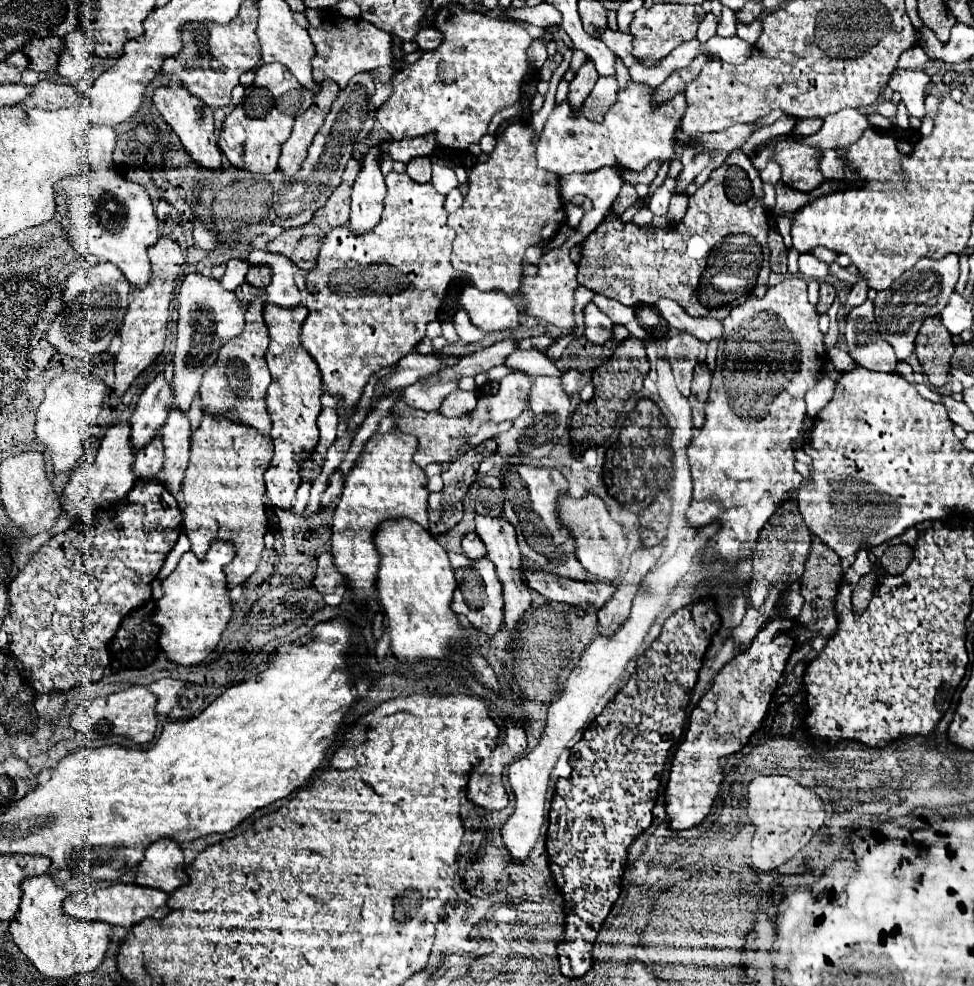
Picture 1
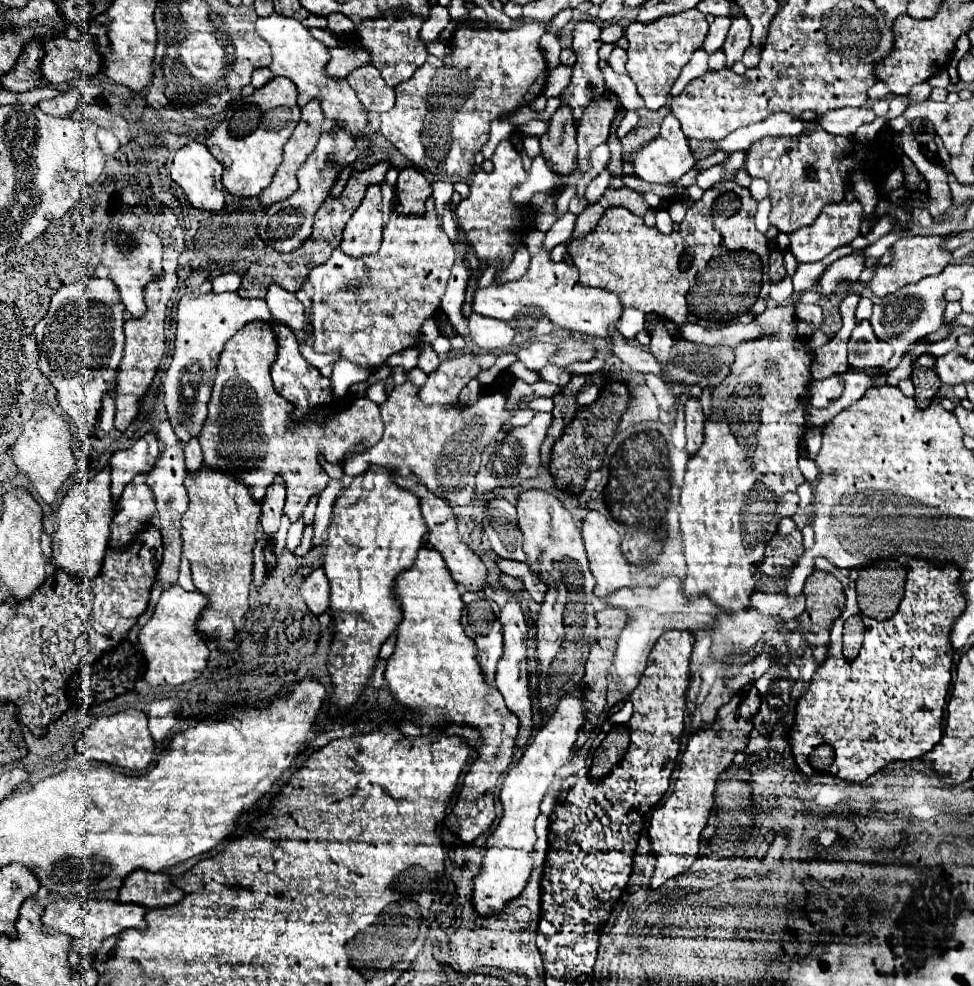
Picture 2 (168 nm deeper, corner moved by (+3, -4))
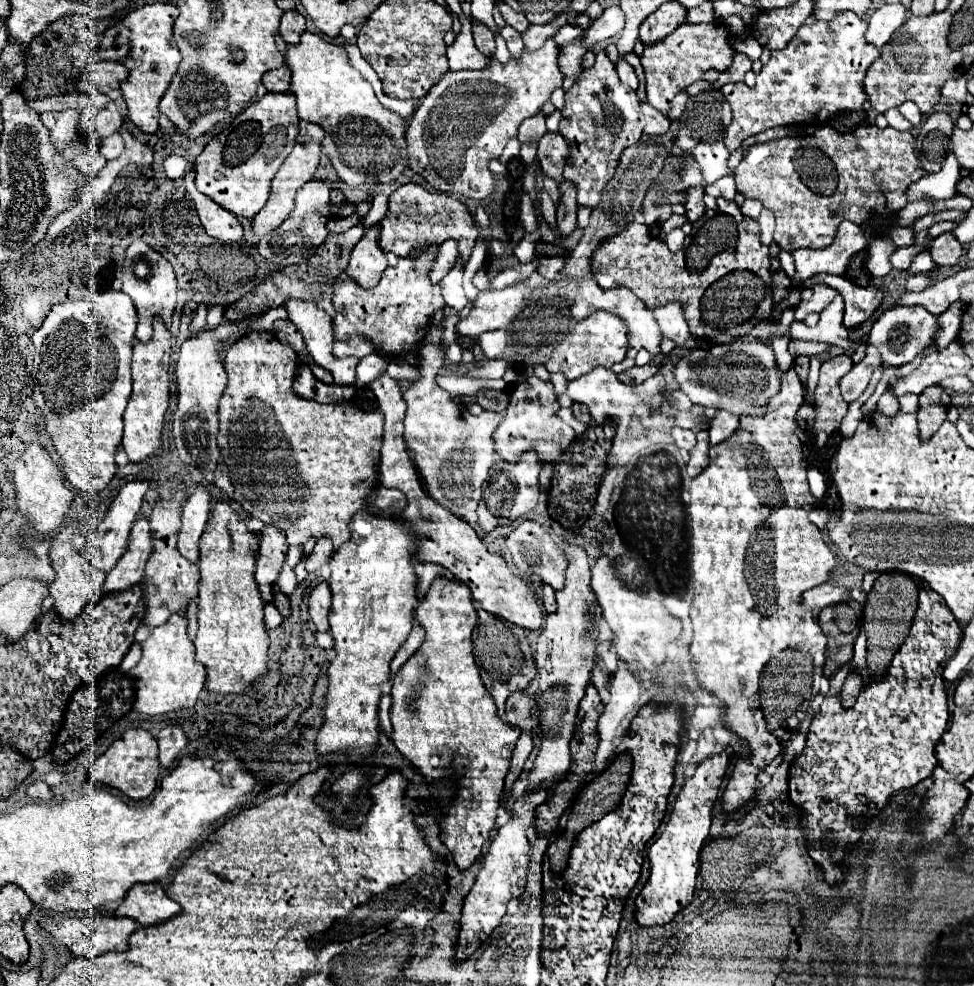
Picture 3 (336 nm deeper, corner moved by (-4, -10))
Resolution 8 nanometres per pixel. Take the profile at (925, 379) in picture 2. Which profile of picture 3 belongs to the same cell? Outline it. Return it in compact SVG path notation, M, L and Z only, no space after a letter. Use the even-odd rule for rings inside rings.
M931 385L919 393L919 433L923 439L929 439L941 423L947 419L947 409L951 405L951 397L945 393L941 385Z

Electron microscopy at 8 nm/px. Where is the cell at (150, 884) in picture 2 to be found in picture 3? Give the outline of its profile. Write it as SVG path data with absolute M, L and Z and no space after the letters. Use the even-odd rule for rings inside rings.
M147 883L147 885L131 887L127 897L119 903L115 911L117 917L131 917L139 925L163 923L175 917L177 913L181 913L179 903L167 897L161 883Z

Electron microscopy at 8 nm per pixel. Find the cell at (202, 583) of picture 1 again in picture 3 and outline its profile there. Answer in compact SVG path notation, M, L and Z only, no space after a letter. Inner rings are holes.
M175 613L169 617L169 621L155 627L141 647L143 657L129 671L129 675L135 677L137 687L137 699L133 709L145 715L163 715L181 707L193 707L201 689L205 687L207 671L201 663L195 661L195 645L187 635L185 613Z

